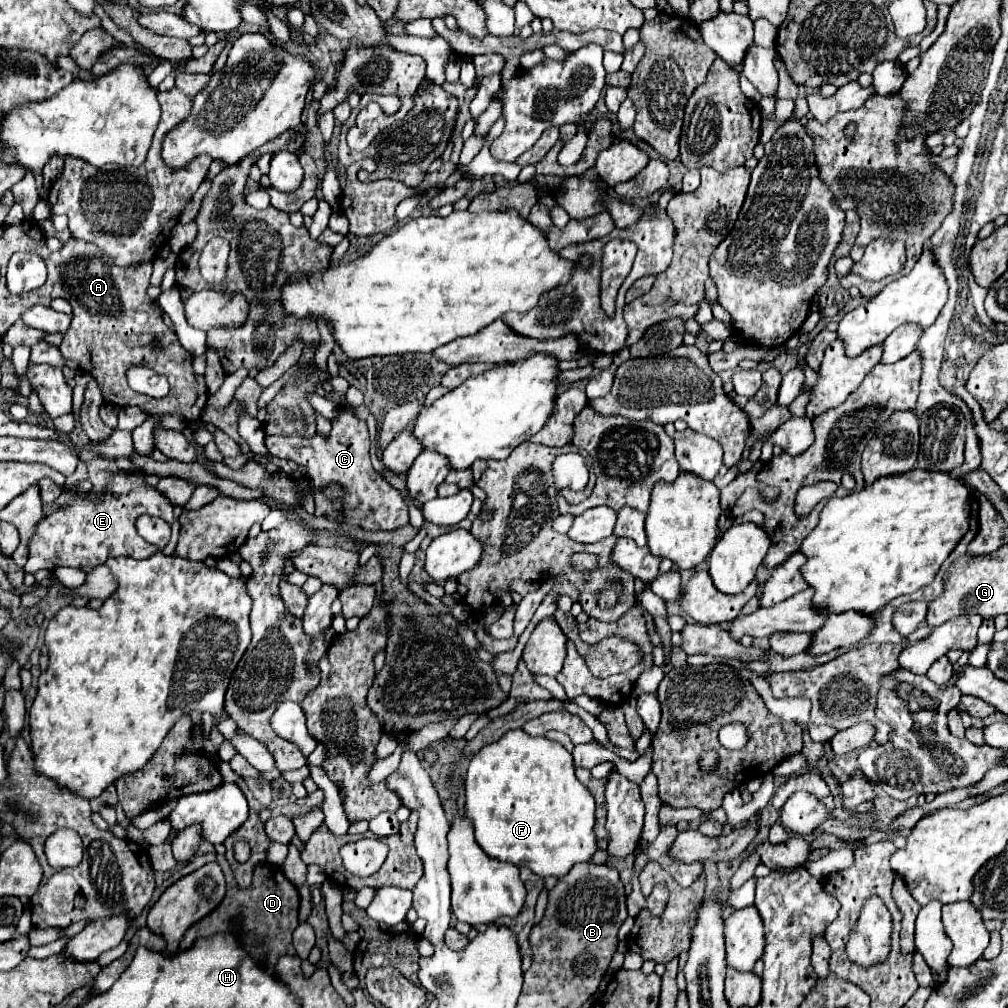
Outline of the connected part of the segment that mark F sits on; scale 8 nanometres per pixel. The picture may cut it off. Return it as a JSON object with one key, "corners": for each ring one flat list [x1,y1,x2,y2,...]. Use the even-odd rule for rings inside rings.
{"corners":[[510,730,498,742,484,746,472,760,464,780,464,816,474,824,476,842,494,860,528,866,534,874,562,878,578,862,592,862,598,848,594,834,596,804,590,790,576,778,572,754,548,738,532,738,524,730]]}

